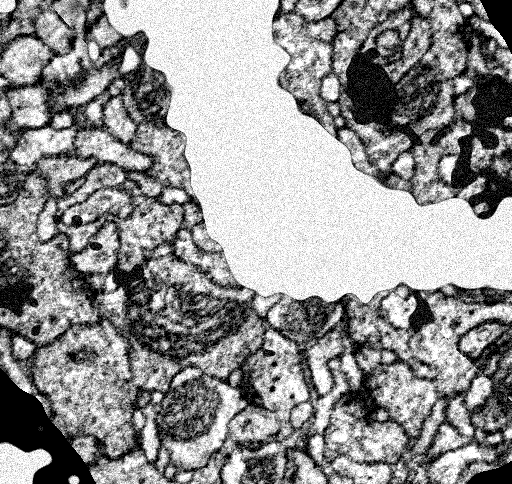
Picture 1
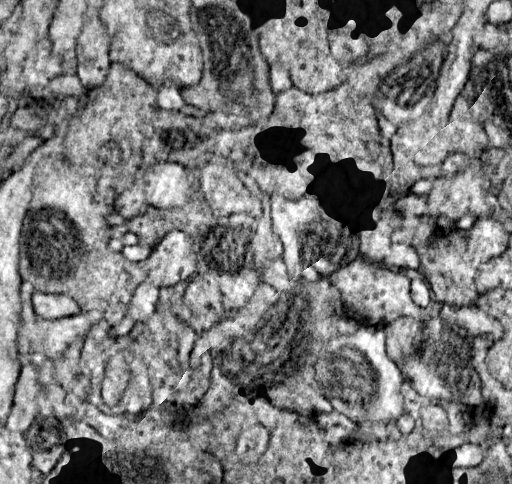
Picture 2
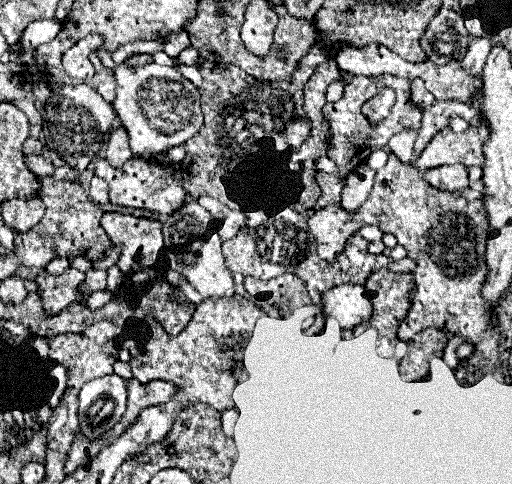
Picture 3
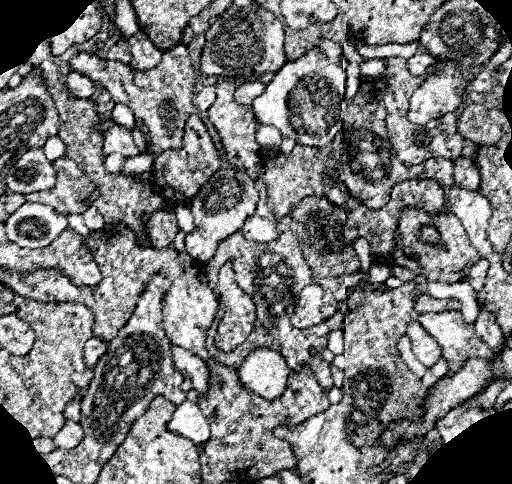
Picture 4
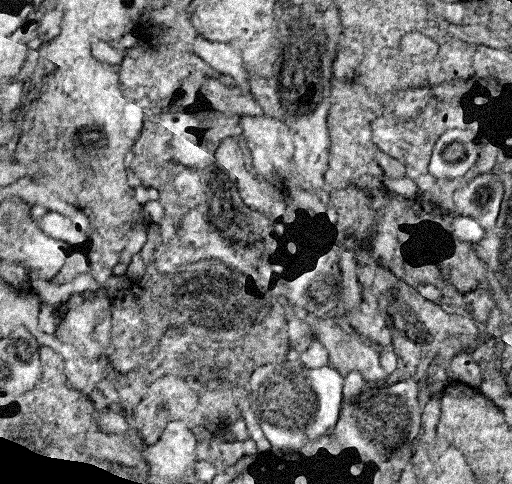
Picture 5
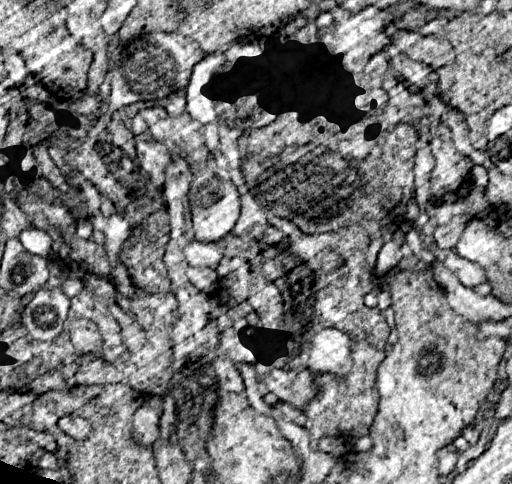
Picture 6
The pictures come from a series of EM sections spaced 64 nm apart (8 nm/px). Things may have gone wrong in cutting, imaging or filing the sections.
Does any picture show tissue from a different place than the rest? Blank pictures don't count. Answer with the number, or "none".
none

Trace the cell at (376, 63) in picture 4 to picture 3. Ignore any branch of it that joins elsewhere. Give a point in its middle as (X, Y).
(190, 57)

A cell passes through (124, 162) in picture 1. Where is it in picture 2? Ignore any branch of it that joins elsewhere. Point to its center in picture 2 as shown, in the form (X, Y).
(50, 338)

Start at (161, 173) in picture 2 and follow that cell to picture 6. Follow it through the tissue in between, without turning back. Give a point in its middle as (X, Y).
(330, 355)

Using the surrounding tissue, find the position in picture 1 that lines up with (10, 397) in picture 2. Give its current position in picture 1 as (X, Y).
(17, 132)

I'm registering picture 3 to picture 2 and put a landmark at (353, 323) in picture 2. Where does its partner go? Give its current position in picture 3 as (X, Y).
(163, 156)

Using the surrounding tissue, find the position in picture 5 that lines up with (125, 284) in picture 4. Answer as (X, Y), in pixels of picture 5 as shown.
(347, 146)

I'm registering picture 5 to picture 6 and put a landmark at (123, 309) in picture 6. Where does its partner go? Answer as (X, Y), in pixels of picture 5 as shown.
(376, 164)

